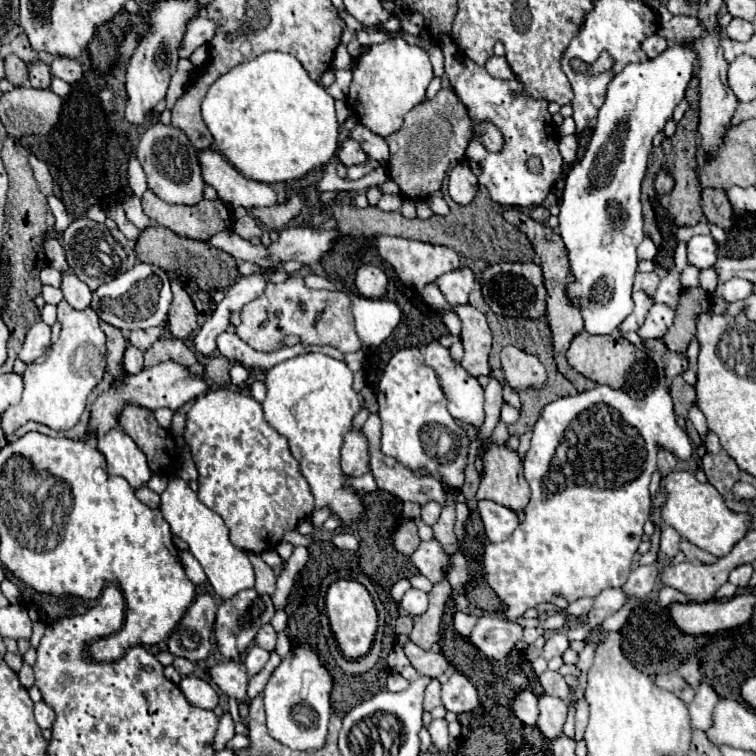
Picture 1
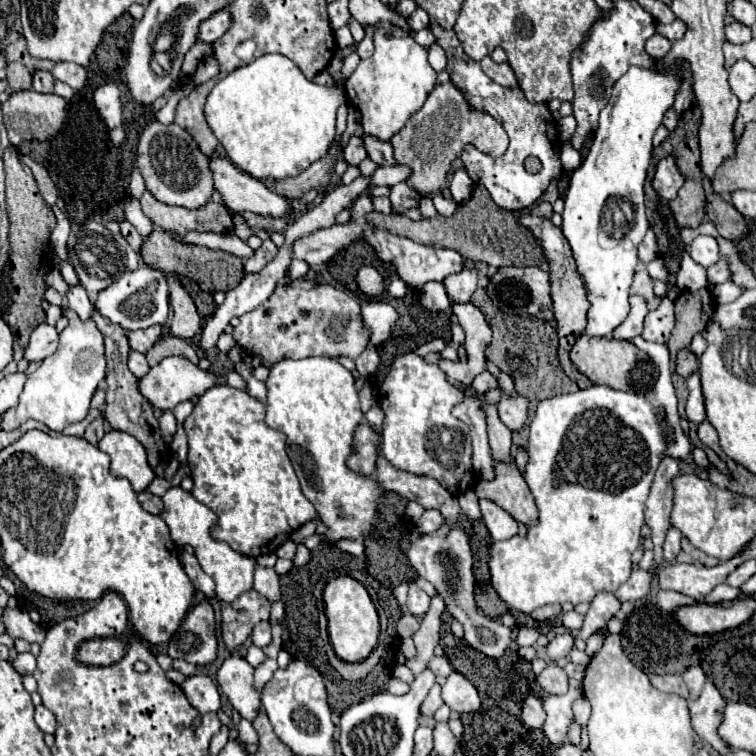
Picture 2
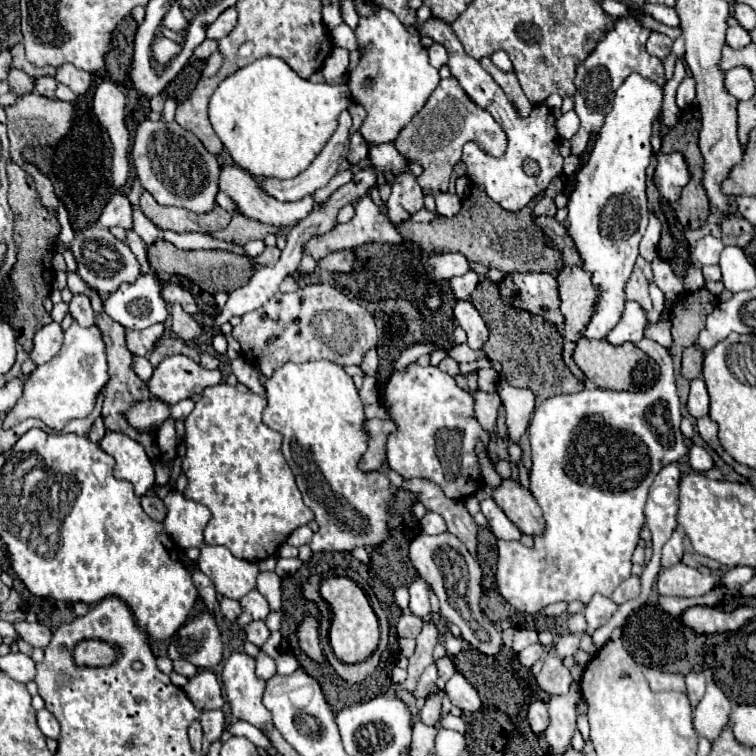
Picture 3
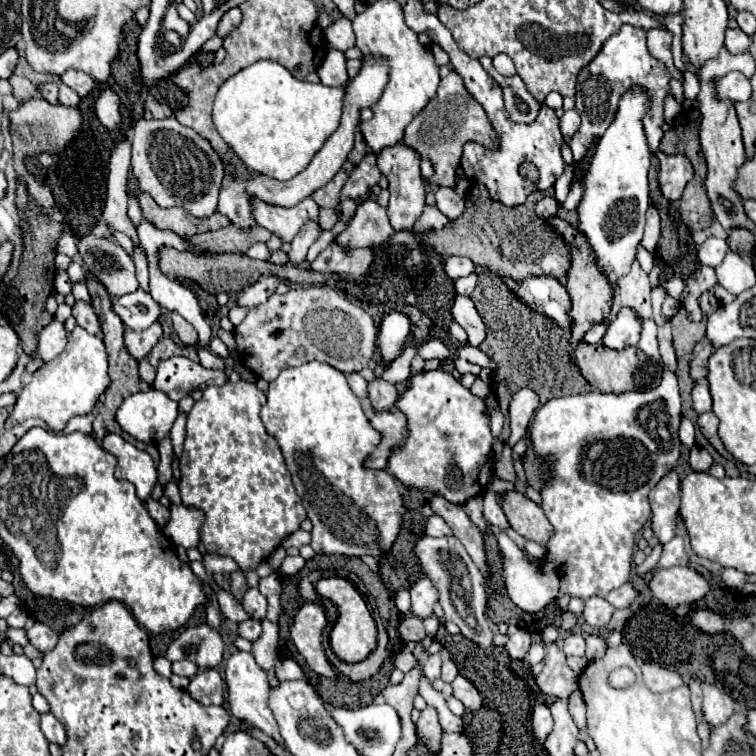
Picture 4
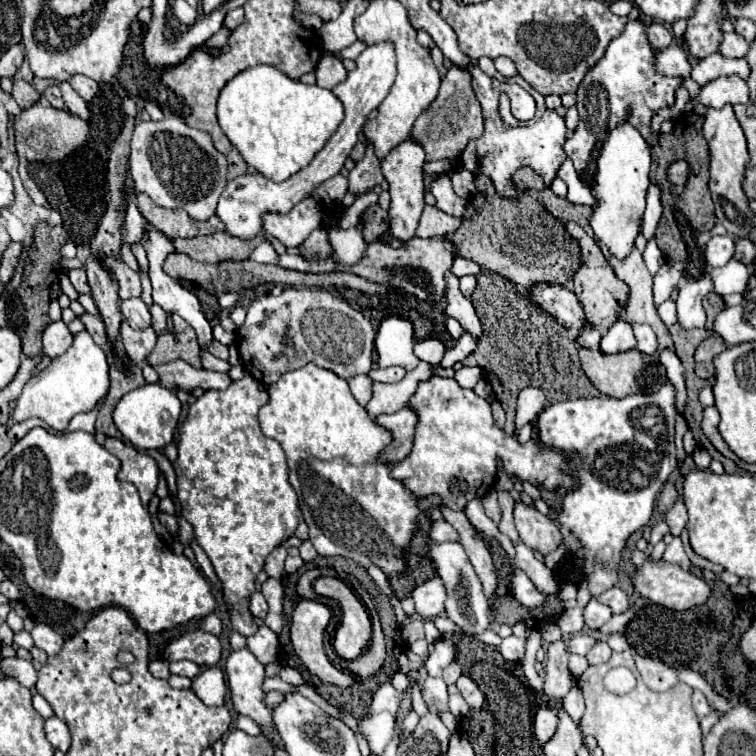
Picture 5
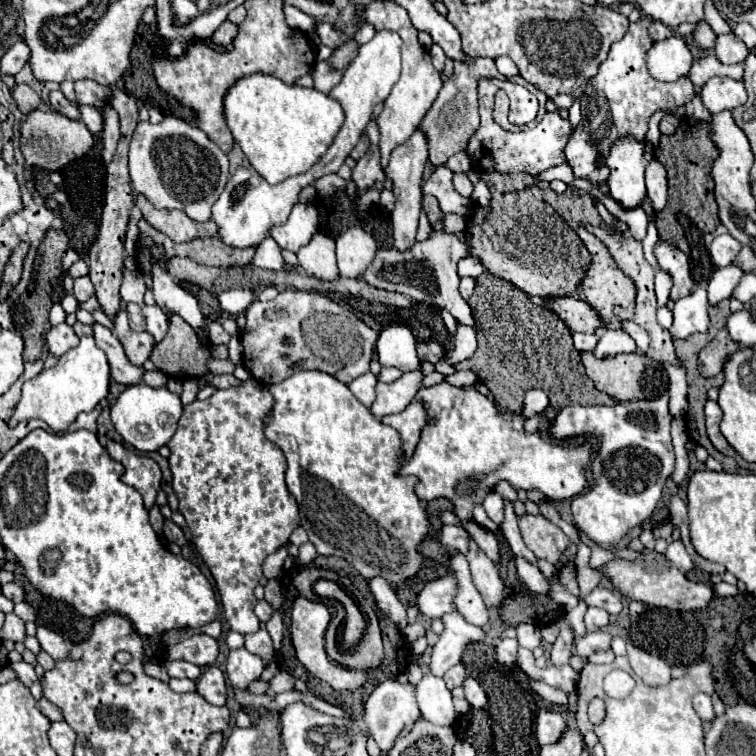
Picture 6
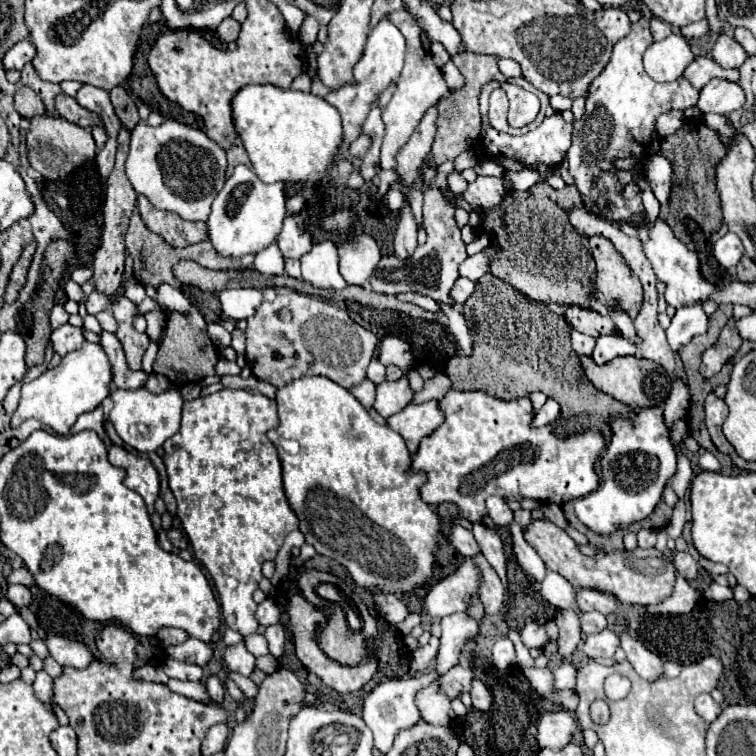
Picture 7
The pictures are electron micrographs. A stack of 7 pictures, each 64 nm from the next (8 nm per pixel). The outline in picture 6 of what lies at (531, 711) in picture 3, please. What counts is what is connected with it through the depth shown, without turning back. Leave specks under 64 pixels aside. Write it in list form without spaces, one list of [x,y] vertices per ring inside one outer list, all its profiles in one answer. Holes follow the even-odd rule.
[[[558,712],[554,714],[538,714],[535,718],[534,735],[538,738],[538,744],[556,744],[556,740],[560,740],[560,736],[564,734],[566,728],[566,718]]]

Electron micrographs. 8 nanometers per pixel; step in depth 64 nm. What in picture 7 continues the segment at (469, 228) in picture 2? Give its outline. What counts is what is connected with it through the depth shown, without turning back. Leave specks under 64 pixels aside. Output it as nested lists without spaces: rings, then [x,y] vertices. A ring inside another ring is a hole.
[[[534,184],[526,192],[506,192],[502,202],[482,214],[482,228],[502,250],[492,260],[492,274],[530,300],[558,306],[592,308],[596,264],[582,244],[580,234],[568,222],[566,212],[550,200],[546,184]]]

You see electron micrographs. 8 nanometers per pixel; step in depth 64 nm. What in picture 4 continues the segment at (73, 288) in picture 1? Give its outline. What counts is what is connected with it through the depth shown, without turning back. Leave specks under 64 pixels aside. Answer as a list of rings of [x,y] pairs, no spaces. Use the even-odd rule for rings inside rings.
[[[76,302],[76,306],[72,308],[72,316],[78,320],[78,324],[88,330],[90,334],[100,334],[100,320],[96,316],[96,312],[92,310],[92,306],[84,304],[84,302]]]

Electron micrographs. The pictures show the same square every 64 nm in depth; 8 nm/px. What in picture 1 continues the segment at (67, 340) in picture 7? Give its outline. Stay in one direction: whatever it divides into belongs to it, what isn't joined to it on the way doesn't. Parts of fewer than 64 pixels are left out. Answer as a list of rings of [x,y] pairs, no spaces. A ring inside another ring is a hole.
[[[36,322],[34,326],[30,326],[26,340],[22,344],[22,350],[18,352],[18,358],[24,360],[26,364],[34,362],[36,358],[44,356],[52,346],[52,332],[50,326],[44,322]]]

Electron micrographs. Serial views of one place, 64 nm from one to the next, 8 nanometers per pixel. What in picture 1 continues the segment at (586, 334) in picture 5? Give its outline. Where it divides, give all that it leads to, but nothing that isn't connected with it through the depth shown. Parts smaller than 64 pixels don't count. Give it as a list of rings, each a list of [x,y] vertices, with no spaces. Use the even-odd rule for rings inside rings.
[[[670,44],[660,56],[644,62],[644,64],[628,64],[620,74],[614,76],[614,80],[610,82],[608,86],[608,94],[606,94],[606,102],[604,106],[600,108],[600,114],[598,114],[598,126],[592,134],[592,140],[590,140],[590,146],[584,154],[584,158],[580,162],[576,162],[566,178],[566,188],[564,188],[564,196],[562,196],[562,202],[560,202],[560,226],[558,226],[558,234],[562,236],[564,244],[566,244],[566,250],[568,250],[568,260],[570,260],[570,266],[572,266],[572,274],[576,278],[574,284],[568,284],[568,296],[580,306],[582,310],[582,316],[584,316],[584,322],[586,322],[586,332],[588,334],[612,334],[620,322],[632,312],[634,304],[632,304],[632,284],[634,284],[634,274],[636,274],[636,266],[638,266],[638,258],[636,258],[636,248],[638,244],[644,240],[644,216],[642,216],[642,202],[640,202],[640,186],[642,186],[642,180],[644,180],[644,174],[646,174],[646,166],[648,166],[648,154],[652,150],[652,138],[664,128],[666,120],[672,116],[676,104],[684,98],[684,90],[692,78],[692,70],[694,70],[694,64],[696,64],[696,54],[684,44]]]

